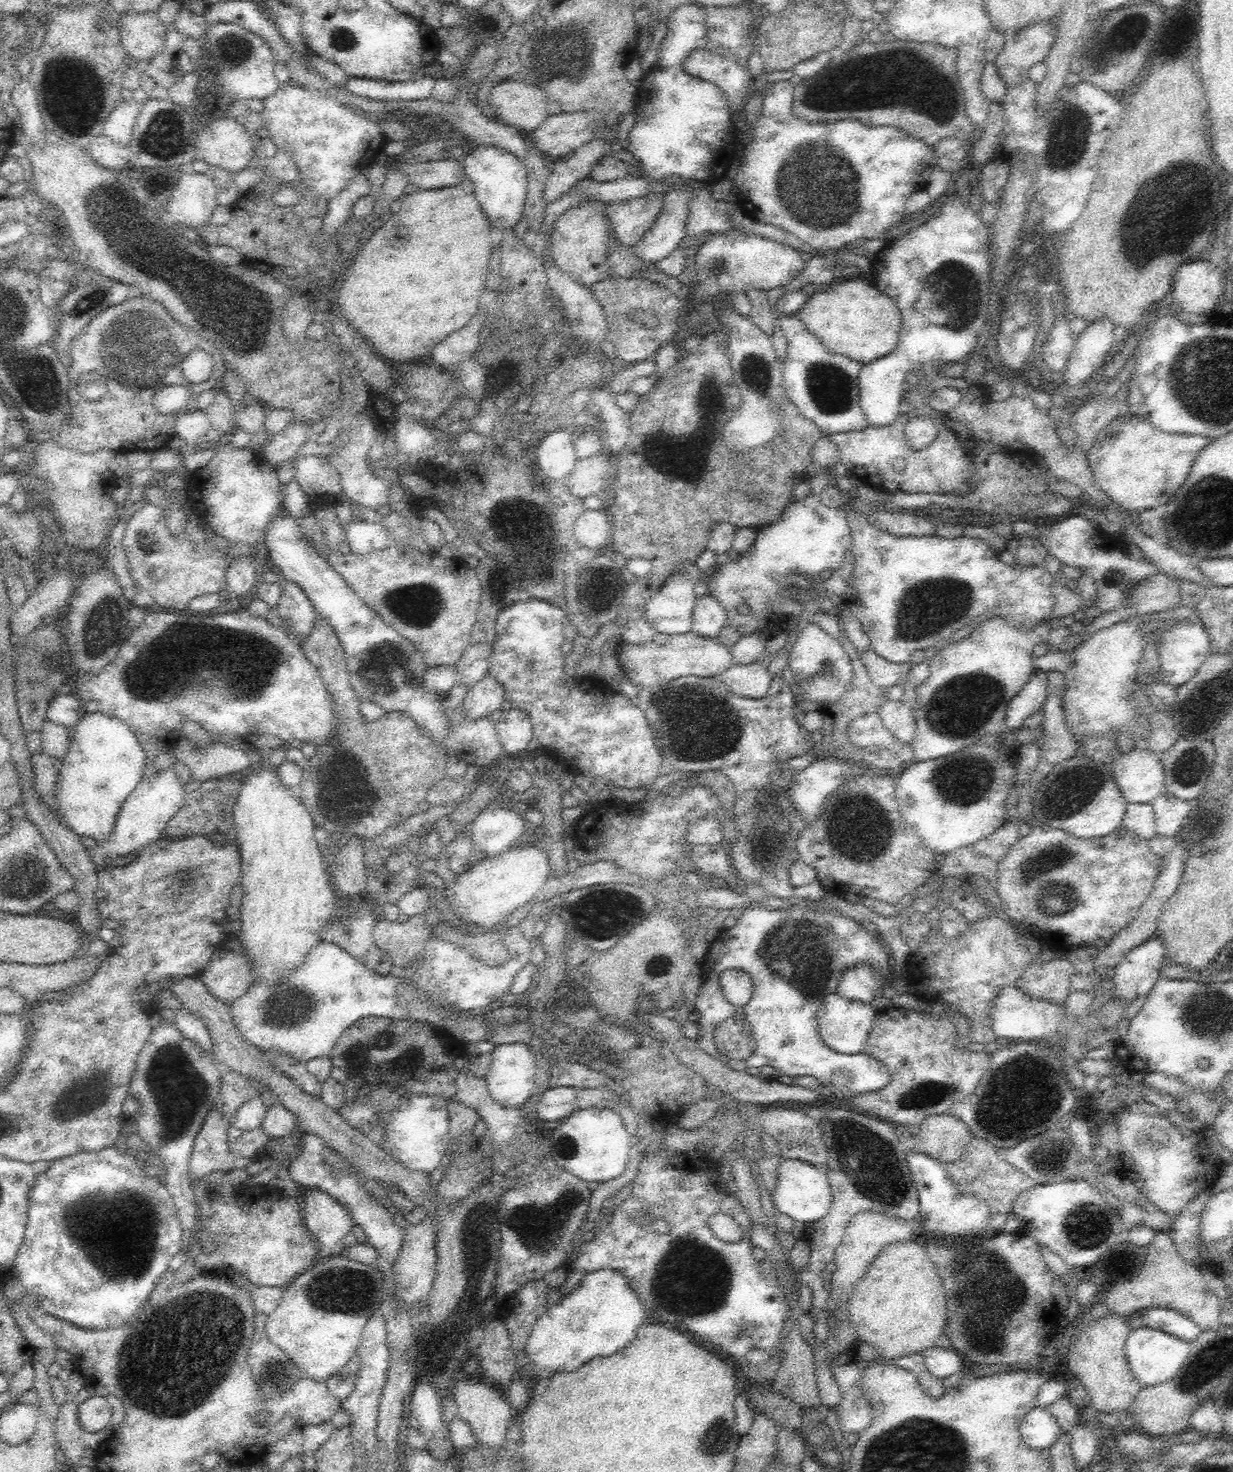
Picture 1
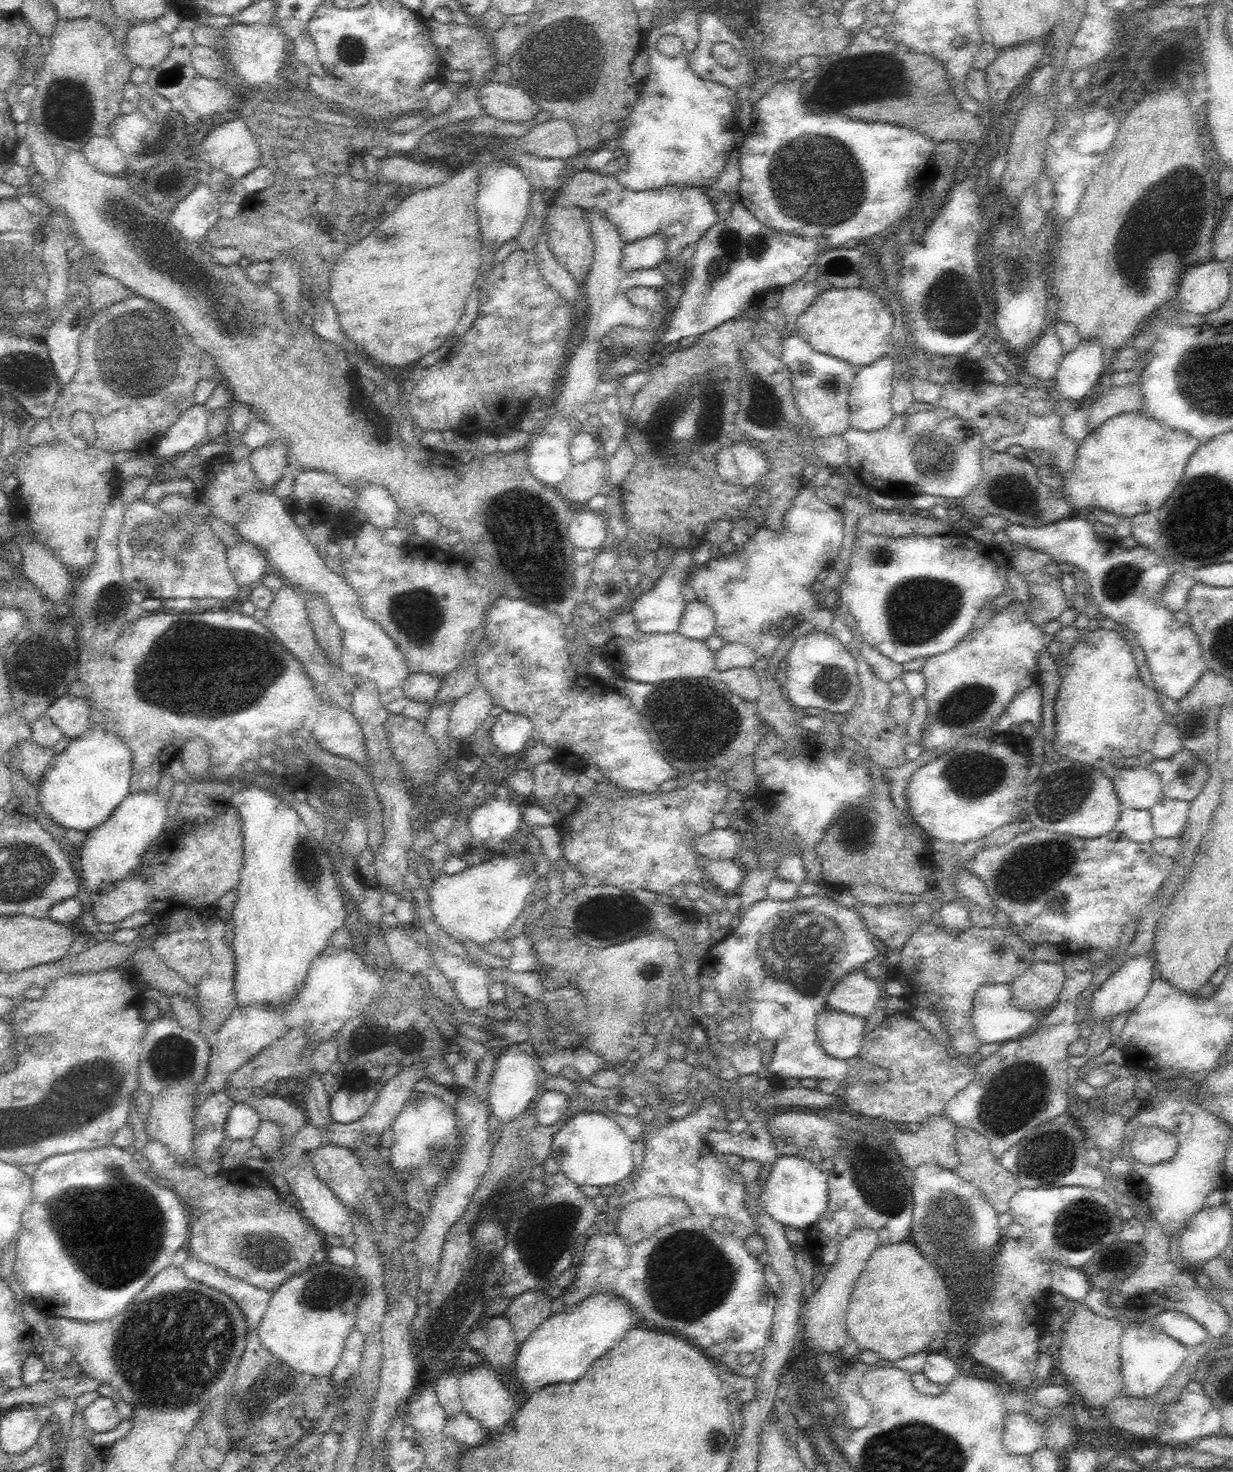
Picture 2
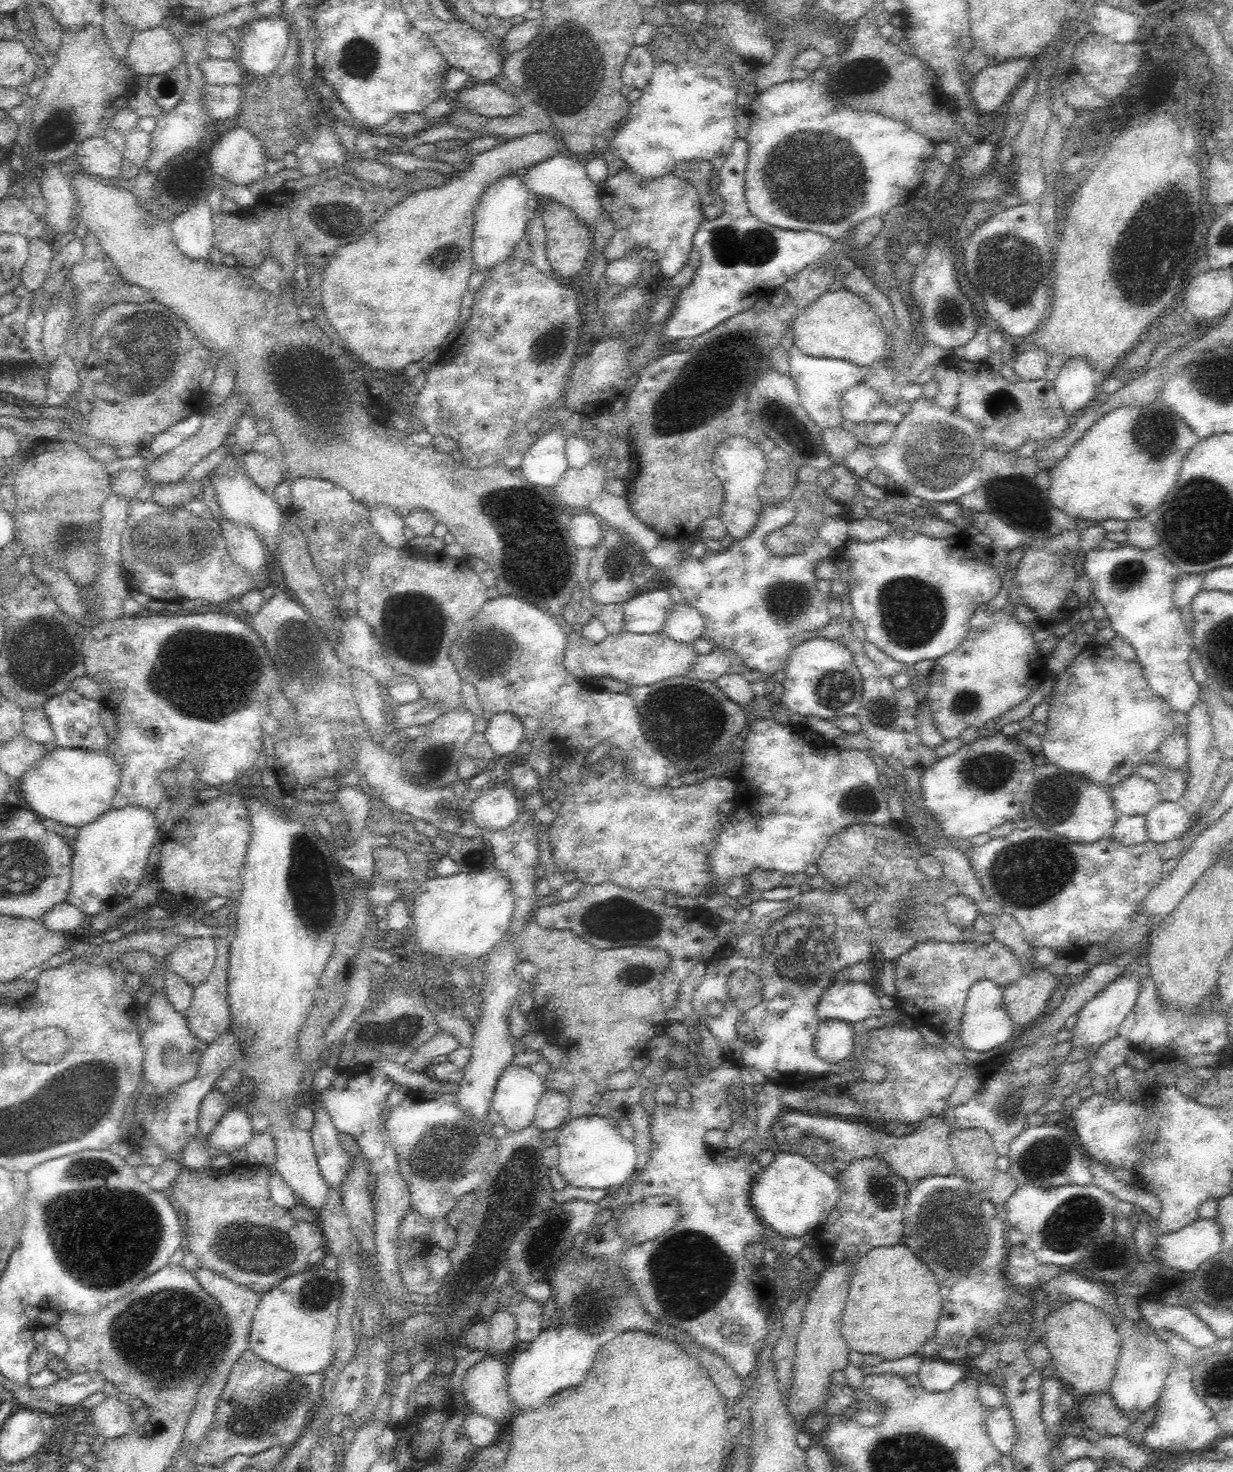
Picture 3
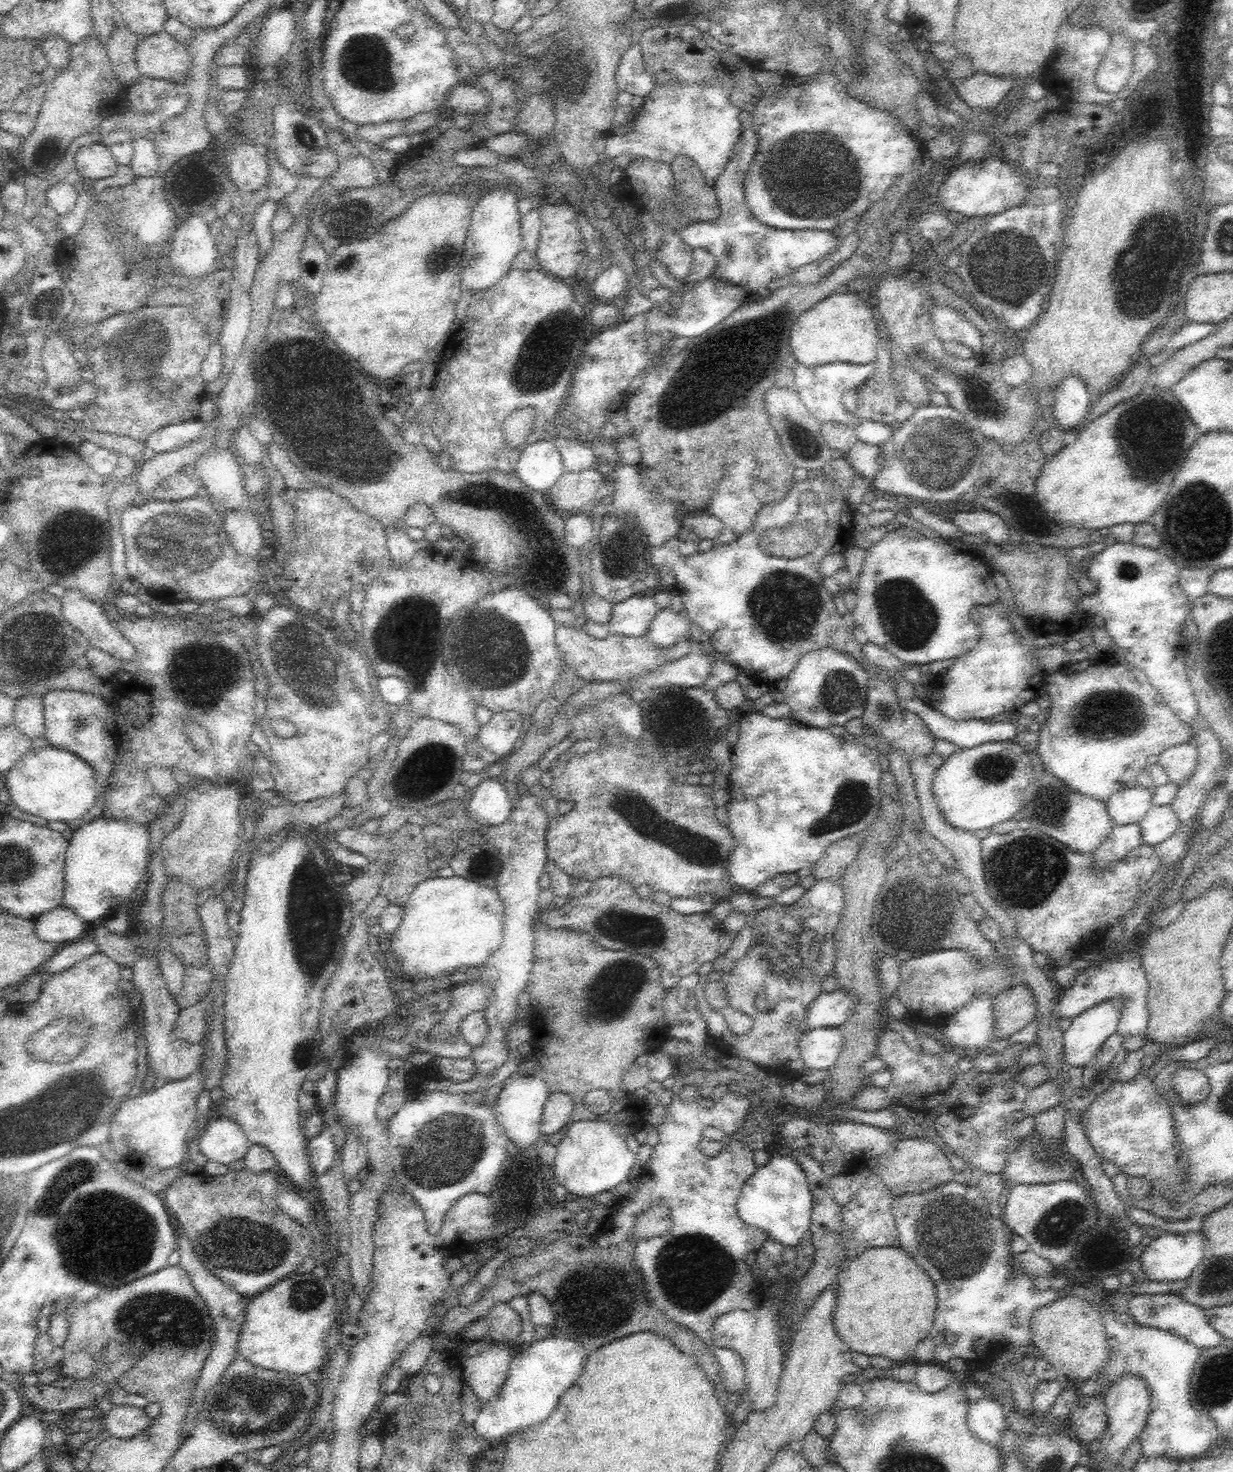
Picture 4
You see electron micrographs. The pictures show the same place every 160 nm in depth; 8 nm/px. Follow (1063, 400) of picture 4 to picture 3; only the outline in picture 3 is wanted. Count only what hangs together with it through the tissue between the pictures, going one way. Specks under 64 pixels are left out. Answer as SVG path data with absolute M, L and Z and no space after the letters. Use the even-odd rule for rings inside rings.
M1077 357L1066 360L1053 380L1063 411L1070 415L1080 415L1088 410L1099 392L1100 380L1099 373L1089 359Z

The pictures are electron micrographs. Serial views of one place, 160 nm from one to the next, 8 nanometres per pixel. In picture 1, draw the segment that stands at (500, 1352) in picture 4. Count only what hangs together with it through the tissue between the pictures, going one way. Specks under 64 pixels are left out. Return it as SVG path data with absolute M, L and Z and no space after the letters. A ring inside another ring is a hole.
M473 1378L460 1381L451 1392L454 1394L456 1417L470 1425L476 1444L494 1449L502 1446L502 1442L507 1442L510 1426L516 1421L512 1416L512 1407L503 1393L482 1378L478 1382Z

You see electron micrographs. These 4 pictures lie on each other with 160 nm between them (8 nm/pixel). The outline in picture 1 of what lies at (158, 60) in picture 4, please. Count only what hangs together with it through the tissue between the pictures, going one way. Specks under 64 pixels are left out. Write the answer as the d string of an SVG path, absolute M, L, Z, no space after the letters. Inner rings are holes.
M157 12L128 13L120 19L120 40L132 58L148 62L162 52L168 26L159 19Z

